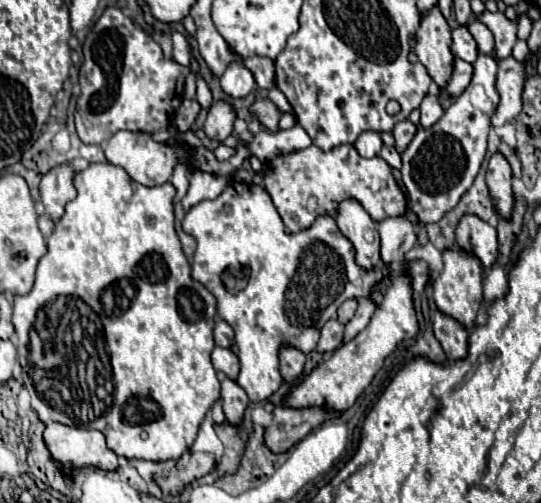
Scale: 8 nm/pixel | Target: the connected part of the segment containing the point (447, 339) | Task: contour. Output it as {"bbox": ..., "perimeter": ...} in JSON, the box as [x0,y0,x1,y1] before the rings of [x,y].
{"bbox":[430,309,468,361],"perimeter":[[[432,309],[430,317],[434,325],[434,335],[440,341],[448,361],[464,359],[468,355],[468,331],[458,321],[440,313],[438,309]]]}

